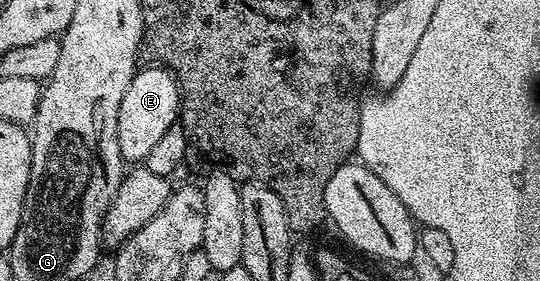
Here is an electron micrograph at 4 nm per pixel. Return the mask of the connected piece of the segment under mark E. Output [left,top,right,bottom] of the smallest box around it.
[119,65,181,165]

